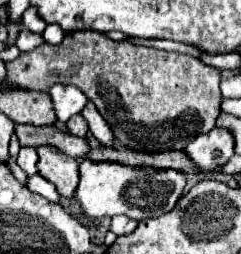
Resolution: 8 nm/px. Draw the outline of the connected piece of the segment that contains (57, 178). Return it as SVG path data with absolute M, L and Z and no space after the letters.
M48 145L38 149L38 157L38 173L54 183L56 191L62 197L72 199L78 185L78 161L74 157L58 153L58 149L50 149Z

